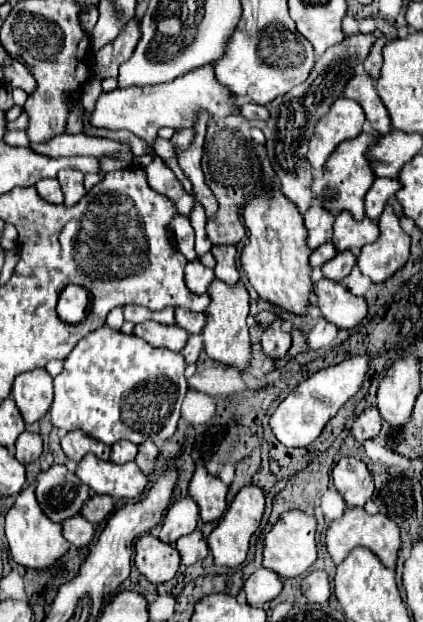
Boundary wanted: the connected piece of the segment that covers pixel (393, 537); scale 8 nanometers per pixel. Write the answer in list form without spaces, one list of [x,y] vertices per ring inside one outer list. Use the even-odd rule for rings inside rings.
[[[347,507],[345,513],[331,521],[327,531],[325,531],[325,545],[327,545],[327,551],[333,559],[335,565],[339,565],[345,555],[353,549],[353,547],[367,547],[371,549],[385,567],[389,569],[395,569],[395,563],[397,563],[397,553],[399,553],[399,547],[401,547],[401,539],[399,539],[399,527],[385,515],[377,513],[377,515],[367,515],[361,507]]]

